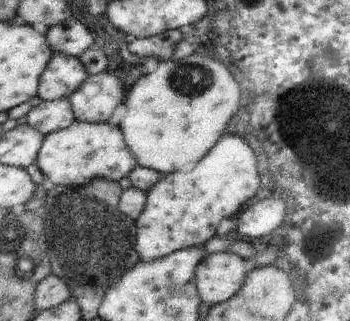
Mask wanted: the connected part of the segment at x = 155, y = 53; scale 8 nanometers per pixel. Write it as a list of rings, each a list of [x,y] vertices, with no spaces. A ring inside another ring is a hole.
[[[172,29],[153,37],[136,39],[128,44],[130,52],[146,58],[156,57],[161,61],[170,61],[173,58],[176,46],[182,40],[180,29]]]

